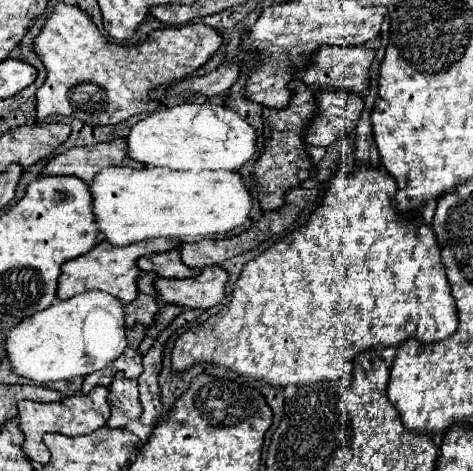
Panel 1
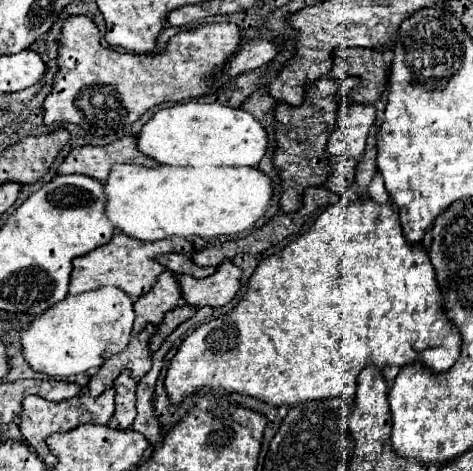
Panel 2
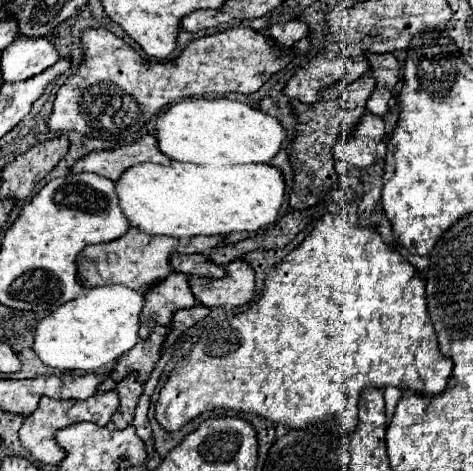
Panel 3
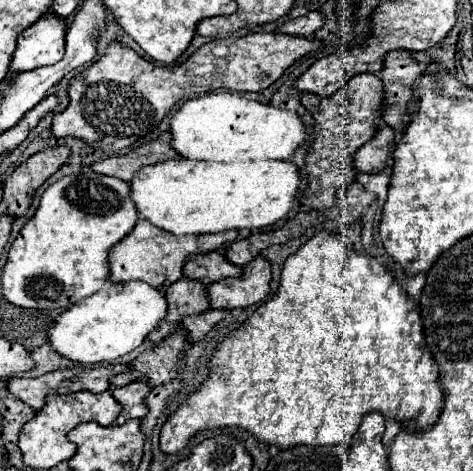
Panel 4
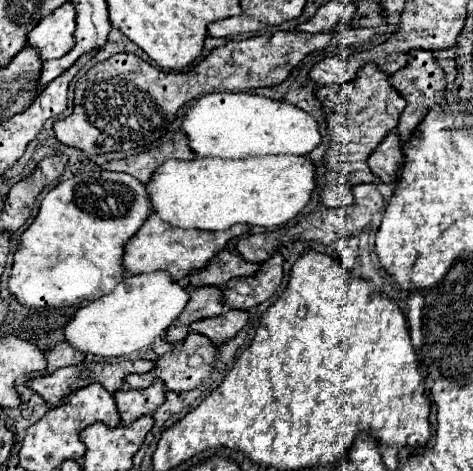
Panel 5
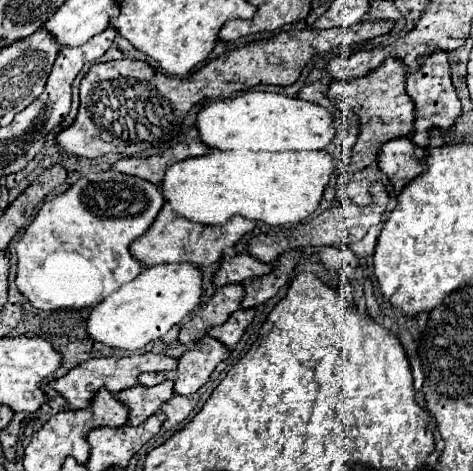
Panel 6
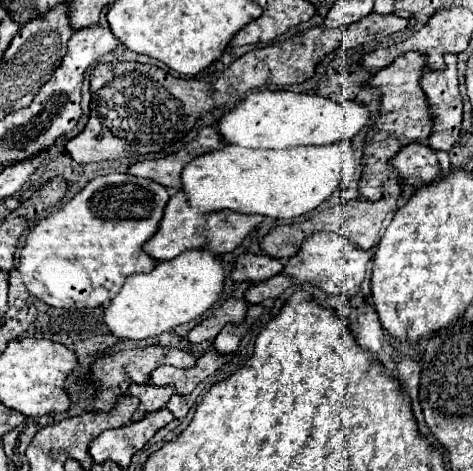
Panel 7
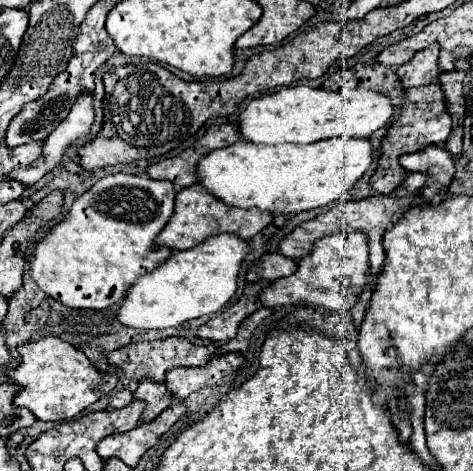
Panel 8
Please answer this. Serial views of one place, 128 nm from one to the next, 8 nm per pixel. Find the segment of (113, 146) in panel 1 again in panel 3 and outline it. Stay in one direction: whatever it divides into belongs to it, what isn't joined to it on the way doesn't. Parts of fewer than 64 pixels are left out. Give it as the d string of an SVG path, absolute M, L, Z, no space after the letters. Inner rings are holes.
M144 134L132 144L122 144L112 150L94 150L86 154L72 166L72 172L94 172L116 182L124 170L140 162L170 164L170 160L158 150L156 138Z

